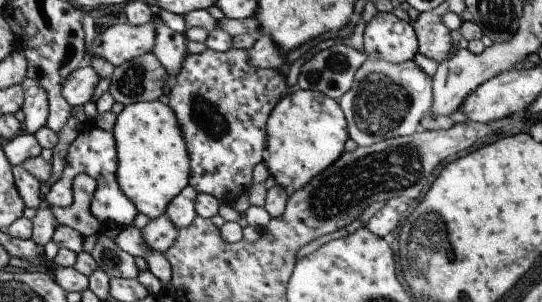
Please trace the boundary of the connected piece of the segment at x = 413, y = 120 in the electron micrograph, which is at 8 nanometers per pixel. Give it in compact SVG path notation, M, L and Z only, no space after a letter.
M366 58L355 71L349 90L337 101L346 120L348 138L358 147L368 147L419 130L420 118L430 110L432 103L431 79L413 60L394 65Z

